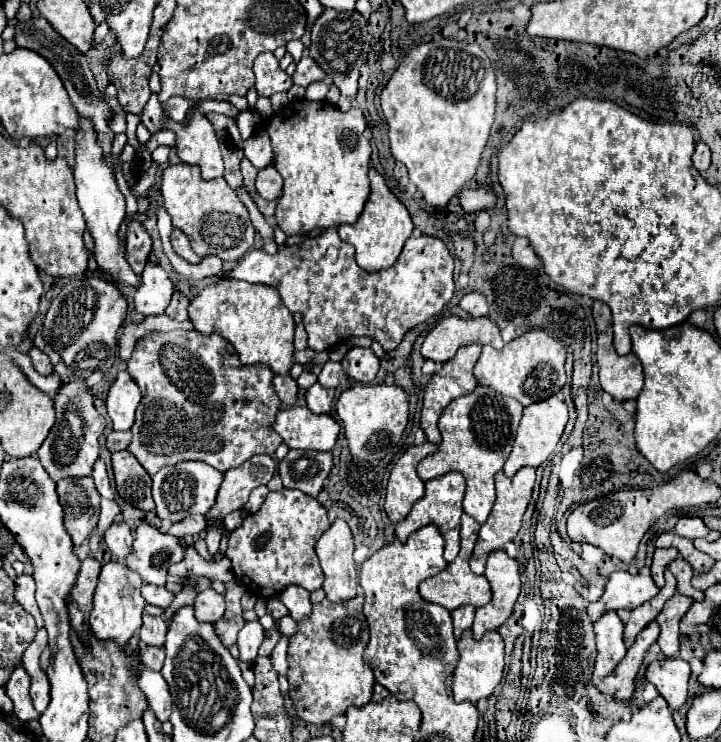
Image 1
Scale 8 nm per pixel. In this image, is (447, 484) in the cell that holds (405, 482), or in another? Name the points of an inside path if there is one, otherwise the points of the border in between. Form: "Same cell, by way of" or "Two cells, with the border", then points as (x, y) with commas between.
Two cells, with the border (396, 524), (406, 519), (414, 504), (423, 498), (425, 482)

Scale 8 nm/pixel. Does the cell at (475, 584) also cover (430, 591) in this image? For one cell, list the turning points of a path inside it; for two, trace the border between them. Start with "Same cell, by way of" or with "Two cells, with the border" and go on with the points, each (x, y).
Same cell, by way of (471, 583), (462, 588)

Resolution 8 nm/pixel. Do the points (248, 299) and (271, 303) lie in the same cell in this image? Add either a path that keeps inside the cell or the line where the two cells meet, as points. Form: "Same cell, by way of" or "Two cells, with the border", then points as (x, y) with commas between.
Same cell, by way of (269, 300)

